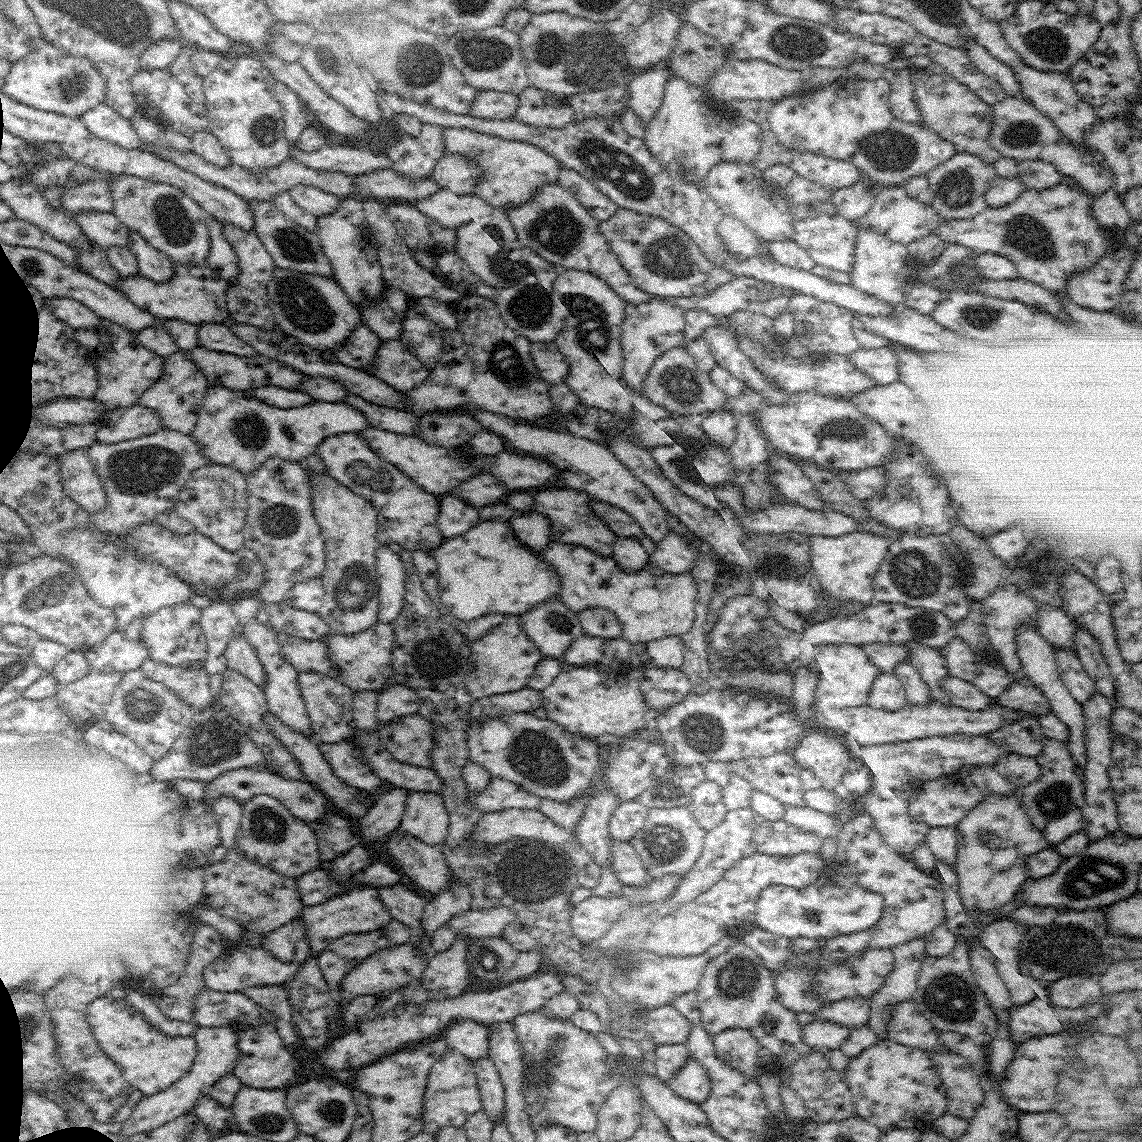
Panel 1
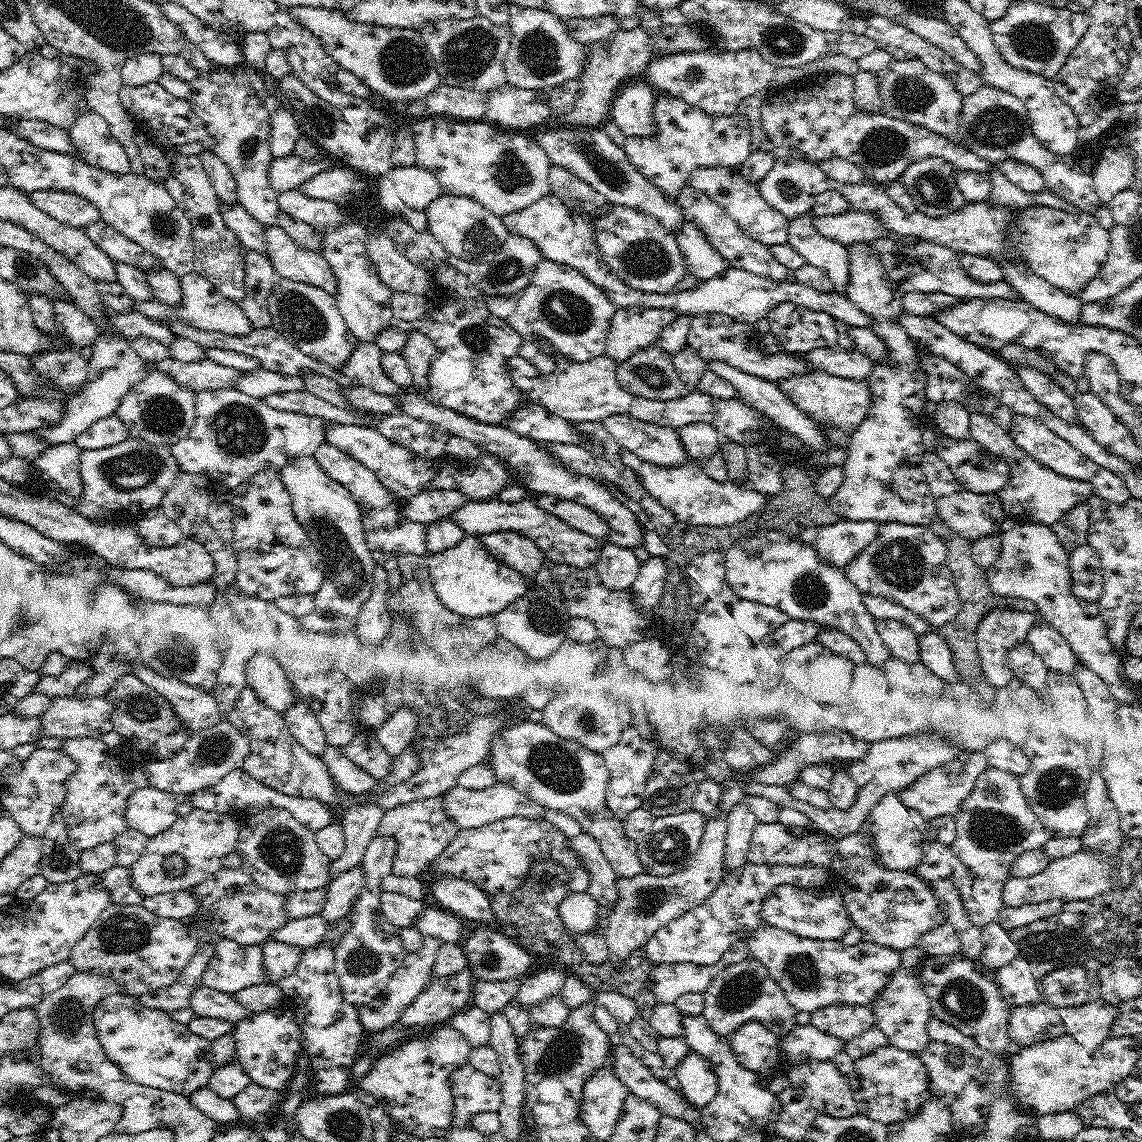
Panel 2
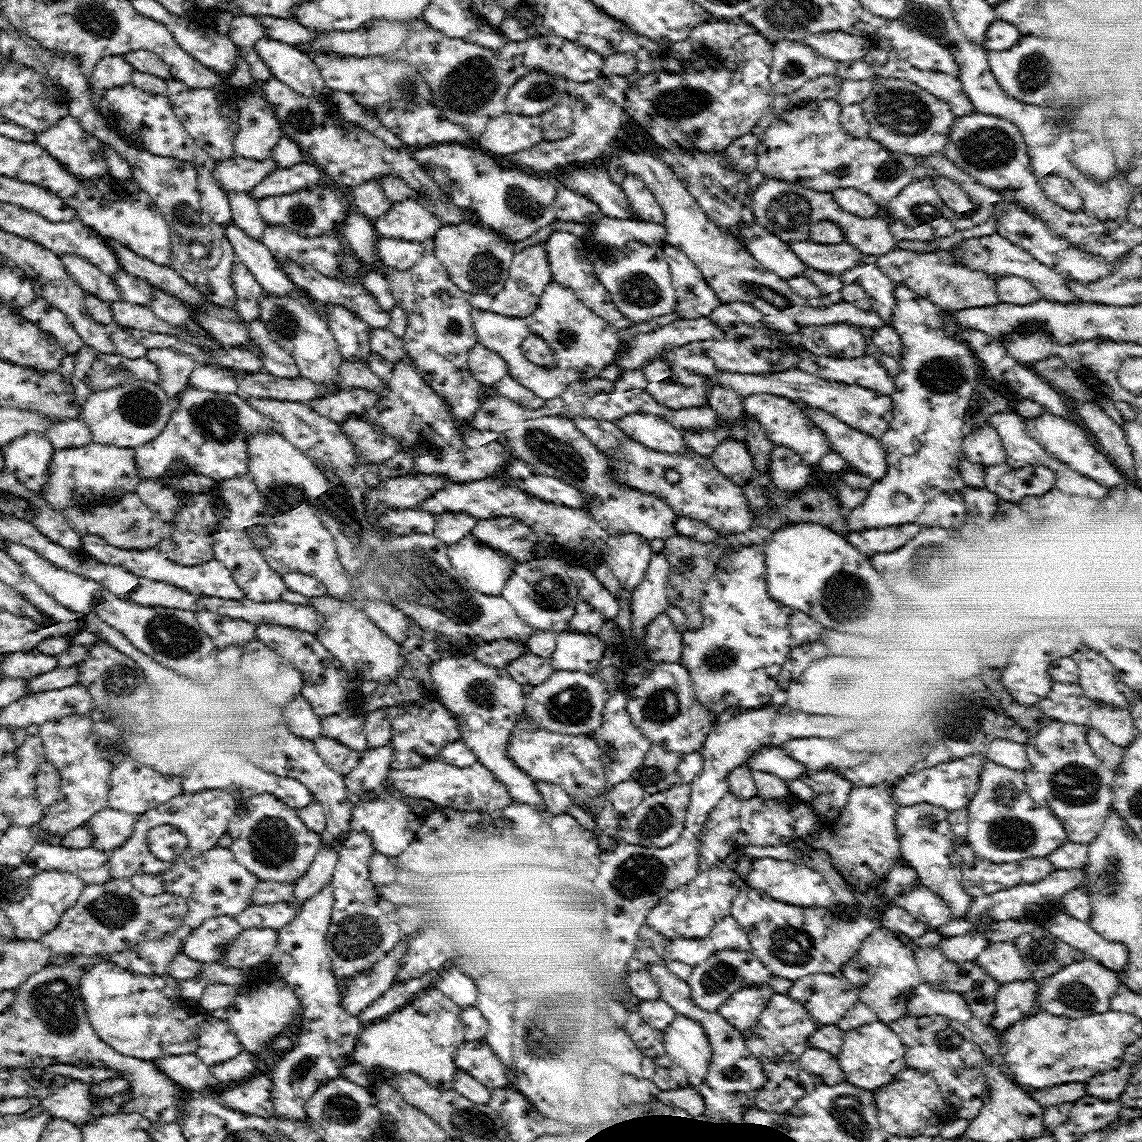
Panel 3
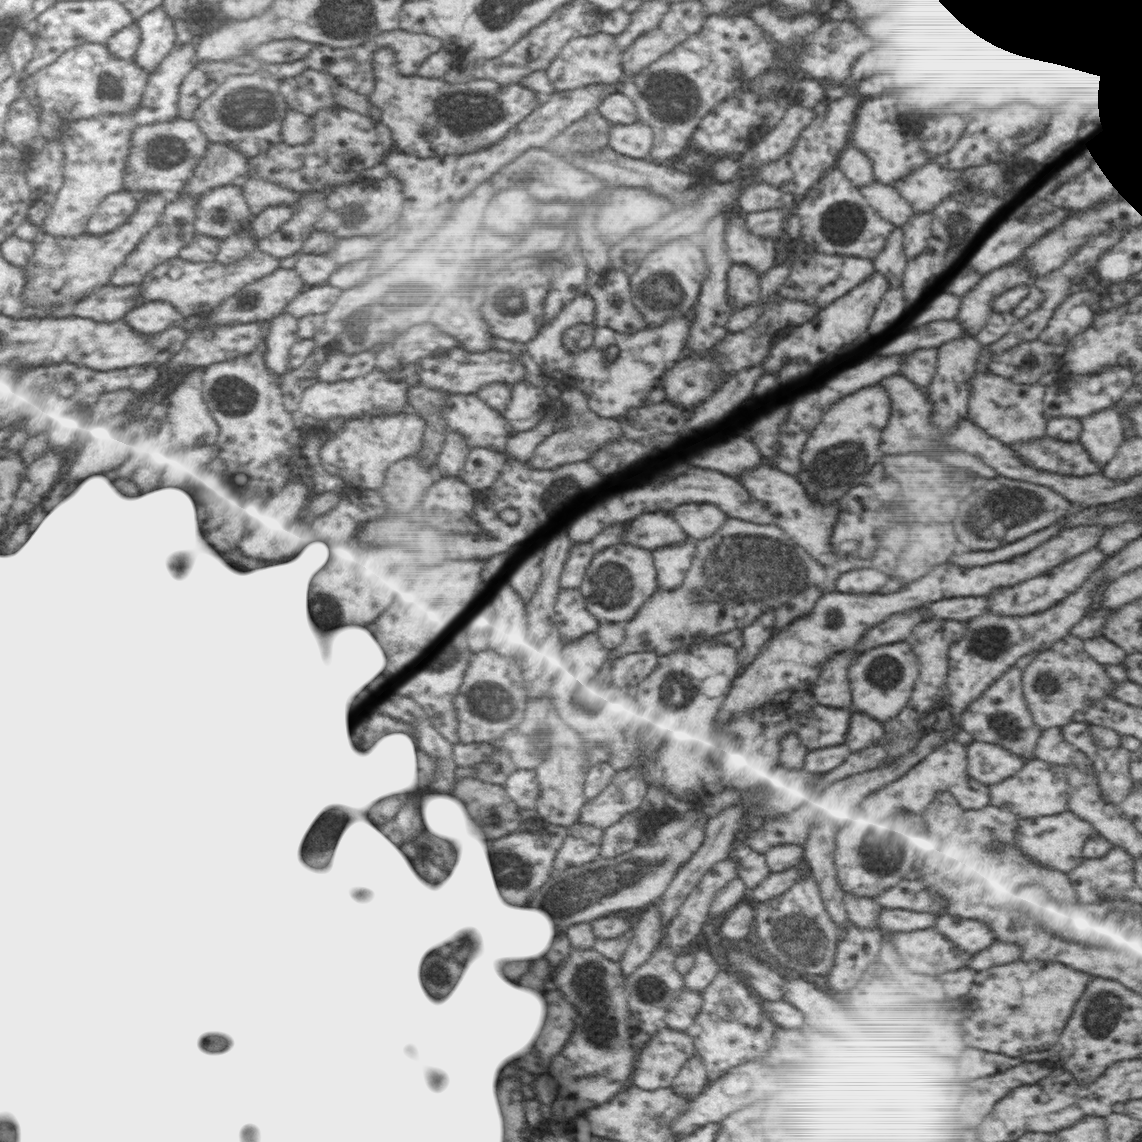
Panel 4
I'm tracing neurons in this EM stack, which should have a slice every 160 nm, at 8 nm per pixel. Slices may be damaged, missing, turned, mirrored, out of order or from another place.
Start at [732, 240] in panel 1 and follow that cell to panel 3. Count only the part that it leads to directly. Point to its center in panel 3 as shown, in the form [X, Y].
[696, 300]

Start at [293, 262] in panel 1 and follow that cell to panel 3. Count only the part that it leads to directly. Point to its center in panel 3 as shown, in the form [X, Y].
[329, 290]

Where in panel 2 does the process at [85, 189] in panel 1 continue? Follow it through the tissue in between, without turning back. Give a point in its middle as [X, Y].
[67, 207]

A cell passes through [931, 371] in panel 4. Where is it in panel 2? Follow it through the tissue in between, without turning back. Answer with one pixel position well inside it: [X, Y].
[260, 384]

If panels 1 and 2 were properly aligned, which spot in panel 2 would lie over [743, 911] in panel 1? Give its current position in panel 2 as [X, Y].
[757, 916]

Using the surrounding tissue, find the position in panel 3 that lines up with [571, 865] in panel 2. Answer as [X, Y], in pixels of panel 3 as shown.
[566, 840]

